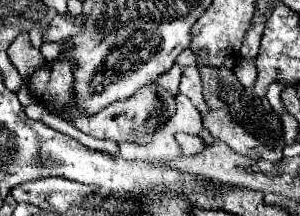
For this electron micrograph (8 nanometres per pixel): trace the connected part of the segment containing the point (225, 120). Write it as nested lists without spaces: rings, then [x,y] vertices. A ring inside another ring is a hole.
[[[198,65],[198,71],[202,77],[202,95],[208,105],[208,111],[202,113],[202,123],[212,133],[212,137],[218,141],[224,141],[236,153],[250,157],[250,159],[266,159],[272,163],[282,159],[284,145],[280,143],[282,123],[280,123],[278,115],[264,113],[258,99],[248,97],[246,89],[238,83],[238,79],[232,71],[216,69],[216,67],[208,67],[208,65]]]

